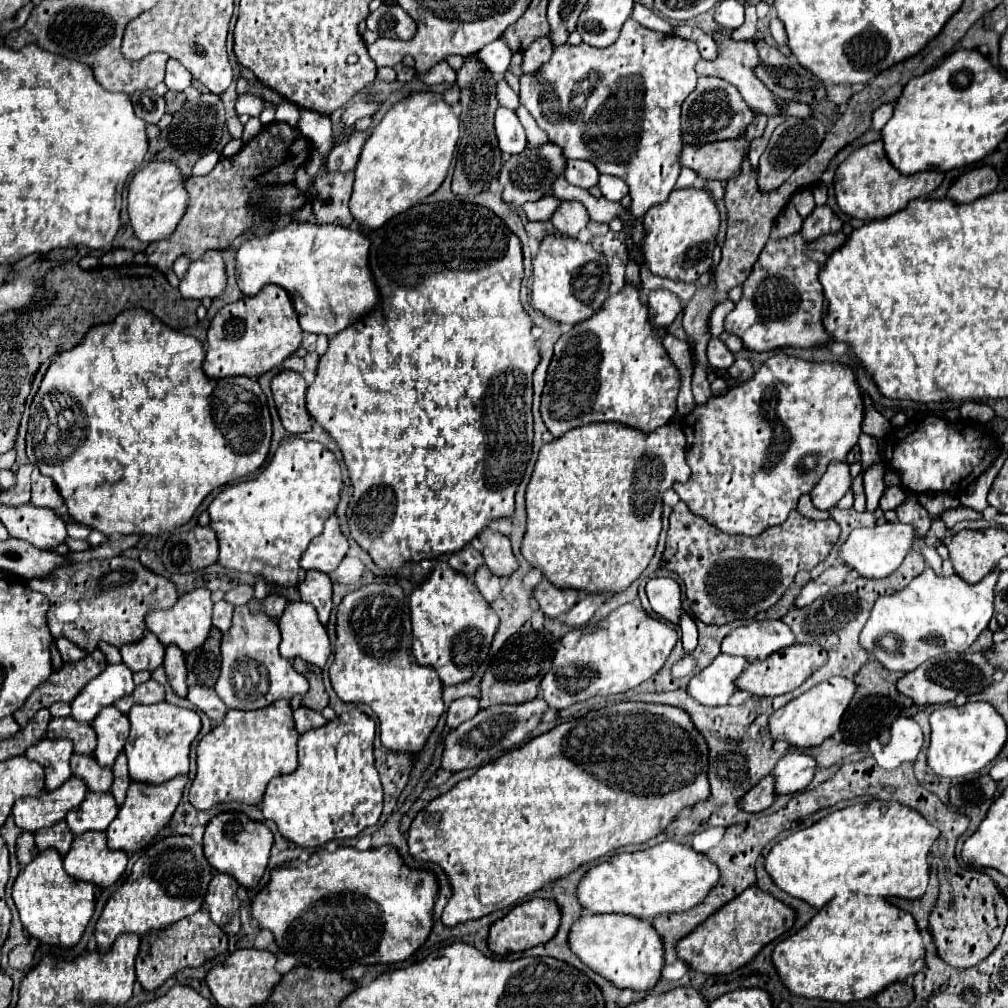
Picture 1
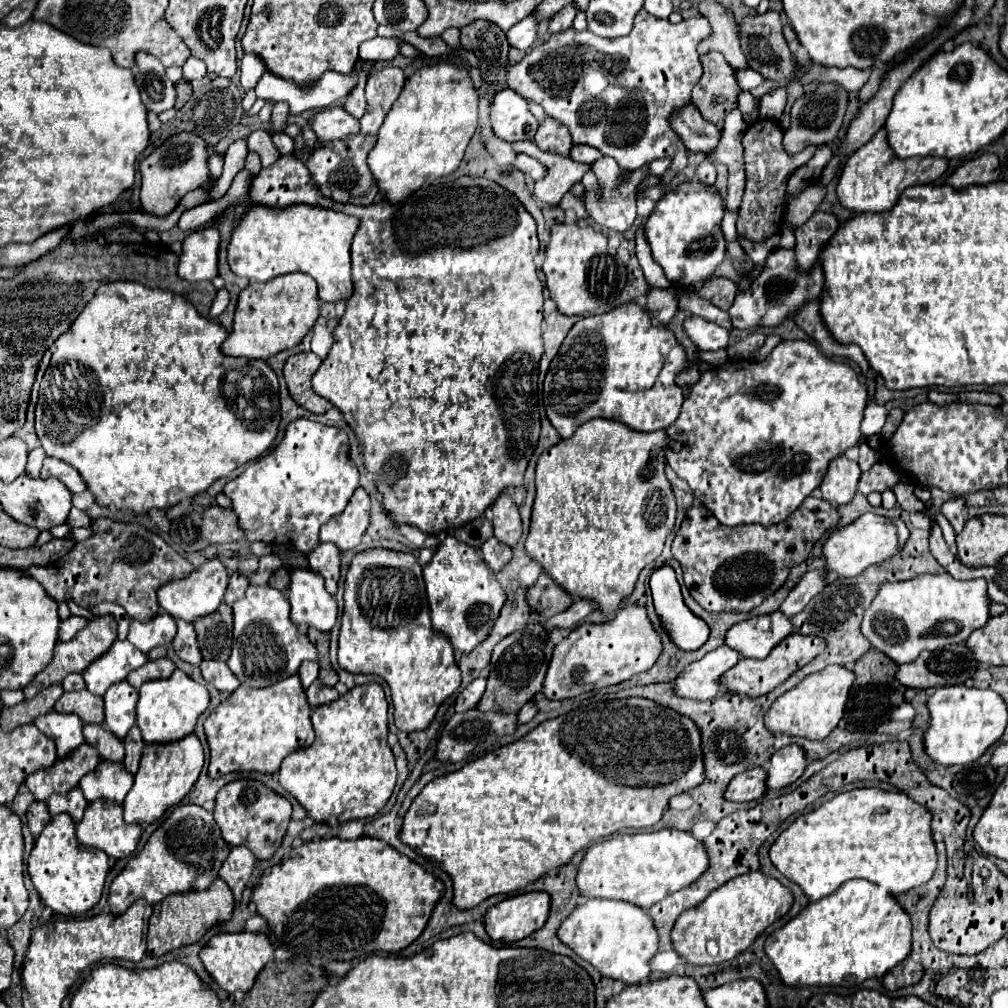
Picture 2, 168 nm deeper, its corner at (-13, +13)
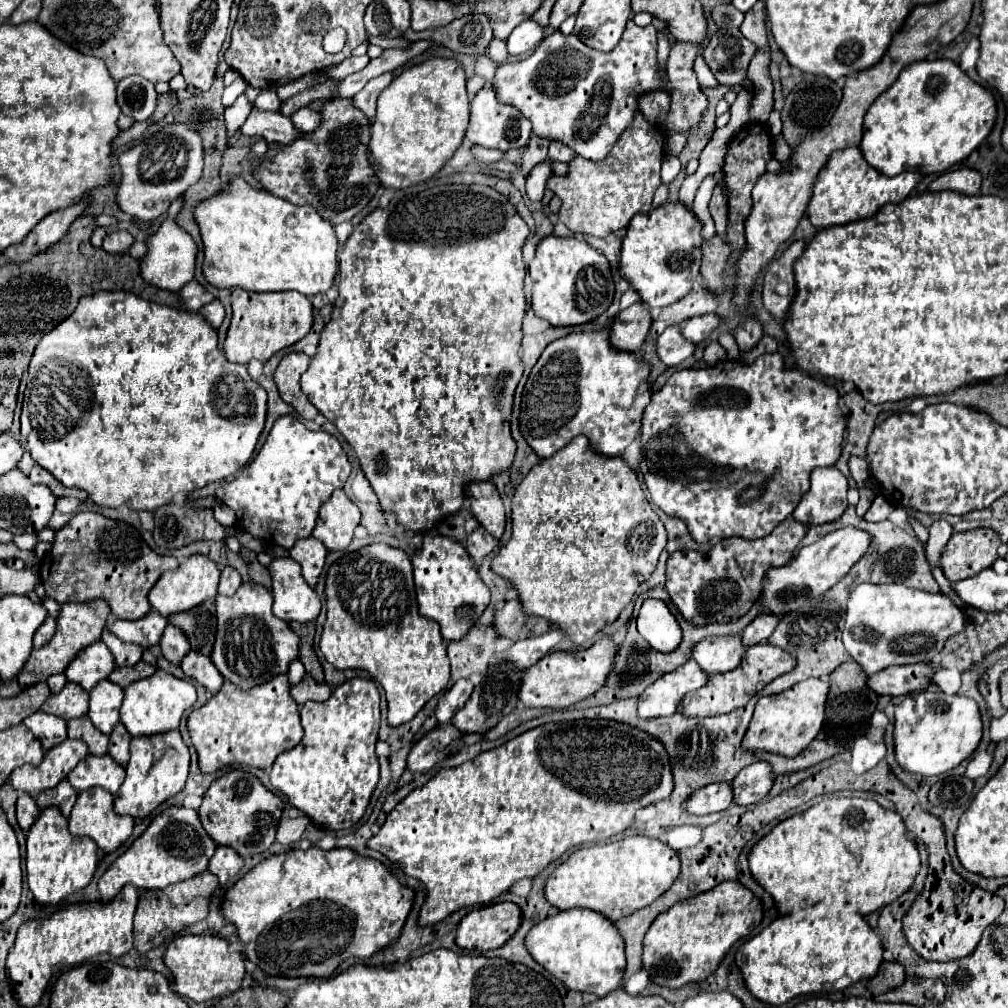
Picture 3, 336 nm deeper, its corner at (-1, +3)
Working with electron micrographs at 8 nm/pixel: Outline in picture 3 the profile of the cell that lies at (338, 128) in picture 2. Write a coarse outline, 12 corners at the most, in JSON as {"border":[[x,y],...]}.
{"border":[[252,107],[242,135],[282,145],[302,133],[290,117]]}

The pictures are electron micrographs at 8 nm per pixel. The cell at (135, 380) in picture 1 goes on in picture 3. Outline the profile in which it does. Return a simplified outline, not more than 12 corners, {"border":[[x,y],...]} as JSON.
{"border":[[82,297],[32,459],[154,511],[250,461],[266,391],[202,313]]}

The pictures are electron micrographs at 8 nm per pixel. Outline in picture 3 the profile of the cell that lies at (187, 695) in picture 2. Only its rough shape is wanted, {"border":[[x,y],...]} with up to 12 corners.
{"border":[[164,669],[124,689],[132,735],[178,729],[196,687]]}

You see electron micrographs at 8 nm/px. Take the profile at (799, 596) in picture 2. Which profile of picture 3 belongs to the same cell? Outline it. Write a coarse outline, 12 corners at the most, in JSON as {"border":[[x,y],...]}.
{"border":[[760,615],[740,635],[744,647],[764,643],[780,617]]}

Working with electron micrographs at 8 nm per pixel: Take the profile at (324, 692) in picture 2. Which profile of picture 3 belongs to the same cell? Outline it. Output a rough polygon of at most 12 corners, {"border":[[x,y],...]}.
{"border":[[310,675],[292,687],[298,705],[326,701],[330,687]]}

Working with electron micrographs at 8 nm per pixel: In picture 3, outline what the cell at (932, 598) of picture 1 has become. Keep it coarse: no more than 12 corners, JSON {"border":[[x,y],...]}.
{"border":[[862,583],[842,643],[864,673],[930,661],[962,629],[944,593]]}

